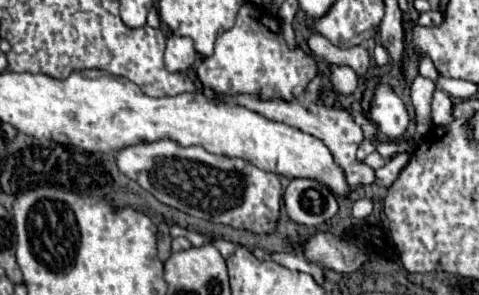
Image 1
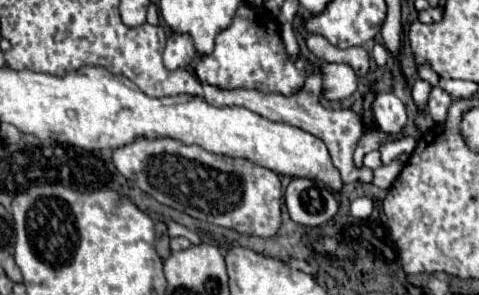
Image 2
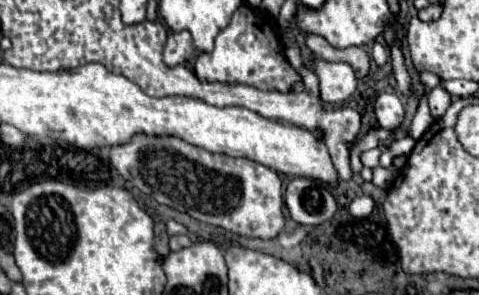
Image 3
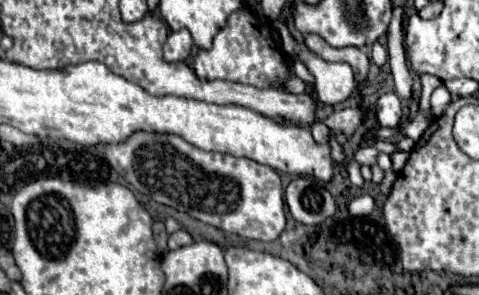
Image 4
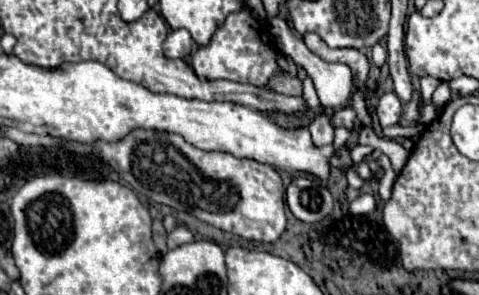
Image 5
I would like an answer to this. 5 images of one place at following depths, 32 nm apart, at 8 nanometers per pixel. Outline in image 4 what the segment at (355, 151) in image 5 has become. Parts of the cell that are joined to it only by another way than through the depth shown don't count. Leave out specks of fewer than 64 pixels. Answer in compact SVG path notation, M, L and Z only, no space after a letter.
M358 148L356 152L354 152L354 156L356 156L356 160L360 162L360 164L366 164L366 166L374 166L376 164L376 160L378 160L378 150L376 148Z

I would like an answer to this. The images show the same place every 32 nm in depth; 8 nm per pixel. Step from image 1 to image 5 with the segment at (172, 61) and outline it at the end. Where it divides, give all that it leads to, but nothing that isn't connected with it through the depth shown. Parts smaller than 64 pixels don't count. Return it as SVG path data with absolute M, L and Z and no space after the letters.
M172 30L164 42L164 56L176 60L176 58L188 58L192 52L192 36L188 30Z

